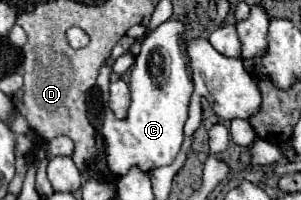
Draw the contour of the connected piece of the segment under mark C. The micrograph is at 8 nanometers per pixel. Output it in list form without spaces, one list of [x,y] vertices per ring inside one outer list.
[[[170,19],[144,39],[142,51],[130,69],[130,105],[124,119],[118,119],[112,113],[108,101],[104,103],[100,137],[104,141],[106,167],[114,175],[126,175],[134,165],[146,173],[172,165],[180,153],[184,141],[184,123],[188,119],[190,97],[194,91],[182,33],[184,23]]]

